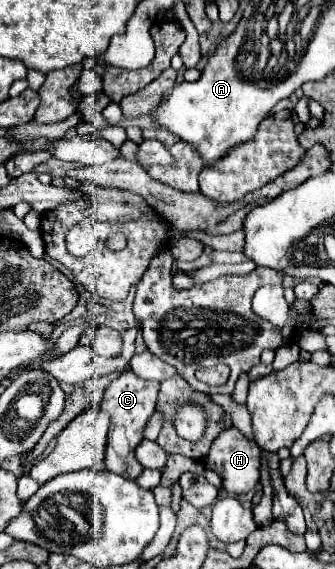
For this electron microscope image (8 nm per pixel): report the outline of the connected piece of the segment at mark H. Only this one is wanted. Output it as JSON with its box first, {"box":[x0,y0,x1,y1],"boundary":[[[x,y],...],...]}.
{"box":[204,427,262,495],"boundary":[[[230,427],[222,431],[210,445],[208,455],[204,457],[204,463],[208,469],[220,475],[222,489],[230,495],[244,495],[256,487],[260,481],[260,465],[262,465],[262,449],[256,447],[250,439],[246,439],[236,427]]]}

